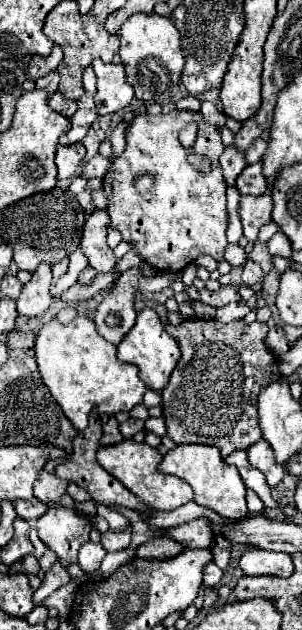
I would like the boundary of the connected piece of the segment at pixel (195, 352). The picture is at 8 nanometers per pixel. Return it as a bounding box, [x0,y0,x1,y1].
[163,318,281,458]

